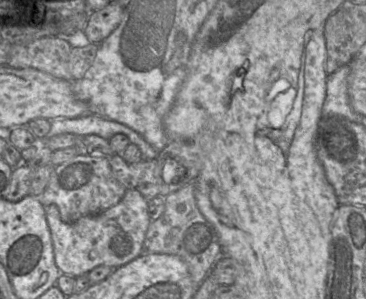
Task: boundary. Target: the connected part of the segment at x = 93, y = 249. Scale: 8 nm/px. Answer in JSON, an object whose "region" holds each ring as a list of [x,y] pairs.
{"region":[[[129,189],[116,205],[99,214],[83,216],[73,223],[62,221],[56,205],[46,206],[56,266],[62,273],[77,278],[100,265],[118,268],[143,254],[146,232],[151,223],[148,203],[138,190]]]}

